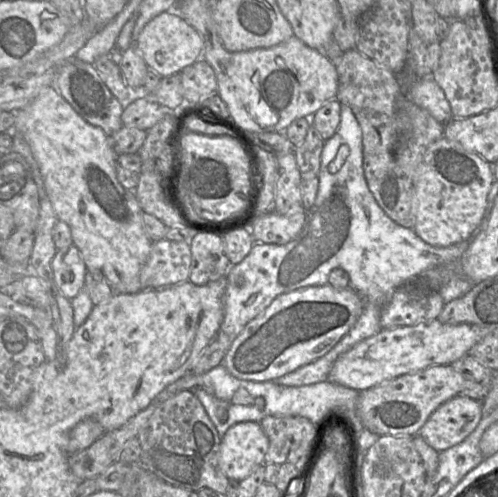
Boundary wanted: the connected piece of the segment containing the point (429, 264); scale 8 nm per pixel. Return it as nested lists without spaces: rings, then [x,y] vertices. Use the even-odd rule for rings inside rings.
[[[341,105],[336,133],[324,142],[318,178],[317,197],[313,206],[306,210],[301,232],[287,244],[254,243],[249,254],[240,263],[232,264],[226,275],[224,316],[217,334],[219,342],[225,345],[225,353],[246,324],[260,315],[277,296],[307,286],[325,285],[335,268],[347,272],[349,286],[361,297],[363,310],[359,319],[329,352],[288,374],[269,380],[284,386],[326,381],[341,354],[380,331],[381,310],[394,292],[406,283],[412,283],[423,272],[449,269],[443,271],[443,284],[438,290],[445,304],[462,297],[475,285],[458,267],[470,240],[449,247],[433,247],[421,240],[413,229],[396,224],[377,204],[364,176],[362,130],[346,105]]]

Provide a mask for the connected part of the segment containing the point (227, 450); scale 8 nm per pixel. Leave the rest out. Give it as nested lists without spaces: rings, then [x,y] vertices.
[[[254,421],[236,423],[221,438],[219,467],[229,479],[241,481],[248,477],[255,467],[265,464],[268,448],[269,440],[260,423]]]

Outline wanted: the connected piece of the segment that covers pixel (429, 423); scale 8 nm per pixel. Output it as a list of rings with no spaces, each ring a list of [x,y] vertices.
[[[456,395],[432,412],[417,435],[440,452],[462,442],[482,417],[482,401]]]

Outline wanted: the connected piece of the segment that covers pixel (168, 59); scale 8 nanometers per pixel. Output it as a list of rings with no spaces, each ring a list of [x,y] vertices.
[[[164,11],[144,26],[134,46],[150,69],[168,77],[200,59],[204,44],[200,34],[182,17]]]

